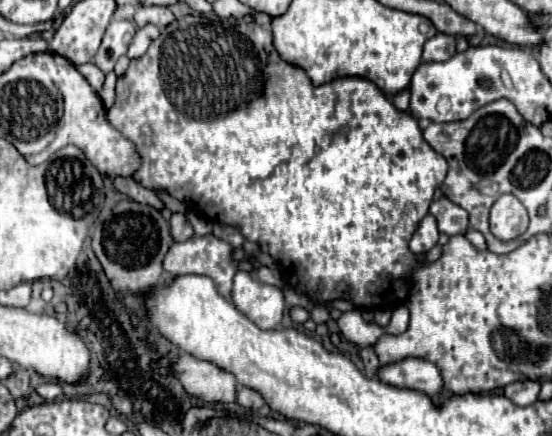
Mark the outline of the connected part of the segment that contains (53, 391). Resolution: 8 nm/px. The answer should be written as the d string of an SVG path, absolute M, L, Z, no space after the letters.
M48 382L39 385L36 388L36 392L46 401L54 401L57 397L63 394L61 385L58 382Z

